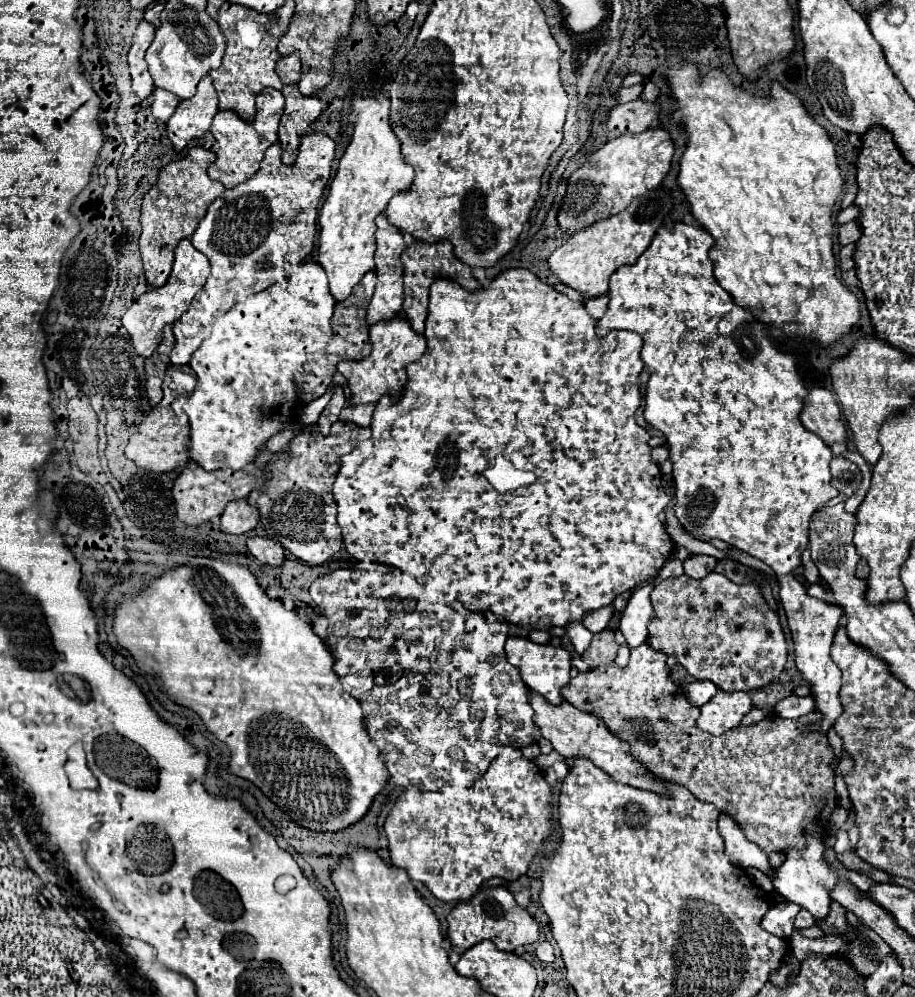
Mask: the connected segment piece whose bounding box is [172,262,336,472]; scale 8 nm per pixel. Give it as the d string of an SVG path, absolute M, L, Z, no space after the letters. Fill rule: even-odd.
M316 262L301 263L284 266L286 273L284 274L283 269L280 270L278 284L252 296L252 300L256 300L252 308L232 308L224 316L224 322L220 318L212 334L200 344L200 348L192 354L188 362L198 380L196 388L186 396L176 396L172 408L174 412L186 412L190 424L190 460L194 460L208 472L224 468L240 470L246 464L254 462L260 446L264 446L272 436L282 432L286 422L296 418L298 398L294 374L304 372L302 366L308 354L324 350L332 340L331 318L336 302L328 290L326 272Z

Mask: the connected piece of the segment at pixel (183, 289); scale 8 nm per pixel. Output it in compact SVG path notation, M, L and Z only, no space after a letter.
M182 240L178 246L176 246L176 252L174 252L174 268L172 268L172 274L168 278L168 282L162 286L162 288L154 288L146 294L142 294L128 310L126 314L122 316L122 324L124 328L128 330L130 338L132 338L132 344L134 344L134 350L138 356L142 358L150 358L152 352L158 348L160 340L162 340L162 328L166 324L174 324L176 320L180 320L180 316L188 310L194 294L206 284L206 278L210 276L210 264L208 264L208 258L198 252L190 240Z

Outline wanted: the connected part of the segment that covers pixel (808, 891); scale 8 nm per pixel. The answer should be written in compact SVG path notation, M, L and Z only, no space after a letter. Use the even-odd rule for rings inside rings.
M804 832L804 838L806 838L806 844L802 850L790 848L786 852L786 862L776 870L776 878L772 882L774 882L774 888L778 894L782 894L786 900L806 908L814 916L816 922L822 922L830 912L830 902L832 902L830 892L834 890L836 882L848 880L854 886L858 886L858 890L862 890L862 892L868 892L872 884L870 884L868 876L860 876L858 872L832 868L830 862L824 858L824 844L814 832Z

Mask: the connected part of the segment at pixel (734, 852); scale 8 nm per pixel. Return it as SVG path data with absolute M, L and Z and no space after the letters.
M726 814L720 816L718 820L718 830L726 842L726 856L730 862L738 868L756 868L764 872L766 876L774 876L774 868L768 862L768 856L764 850L760 850L754 842L750 842L740 826Z

